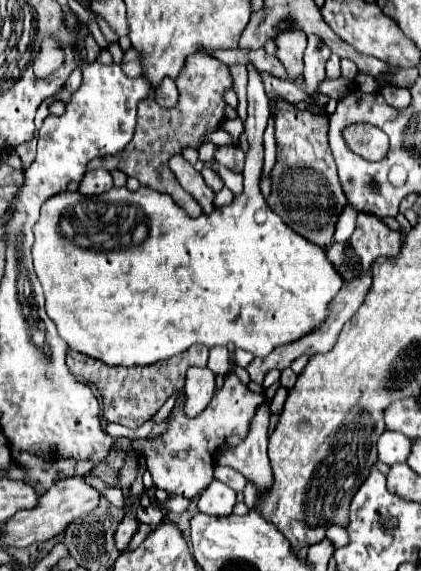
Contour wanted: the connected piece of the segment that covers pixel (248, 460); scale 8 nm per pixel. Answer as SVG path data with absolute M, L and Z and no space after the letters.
M264 402L252 420L248 438L238 446L220 448L216 452L216 462L232 466L240 474L244 474L244 478L254 484L258 494L264 494L266 490L270 490L270 486L274 482L270 460L266 454L268 418L270 418L270 408Z

